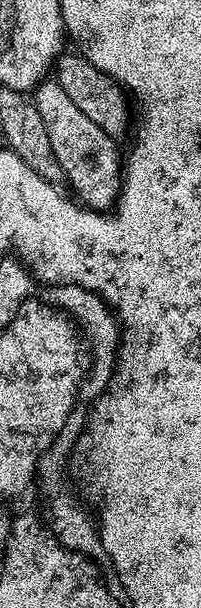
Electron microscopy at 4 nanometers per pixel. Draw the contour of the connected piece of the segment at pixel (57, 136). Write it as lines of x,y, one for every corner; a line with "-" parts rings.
42,80
32,91
31,97
35,108
39,108
39,116
43,116
43,125
47,127
55,160
59,160
59,168
63,168
65,173
65,182
73,185
72,193
88,209
108,211
121,193
123,177
123,154
117,151
113,143
116,142
114,135
103,132
99,124
93,123
55,80

